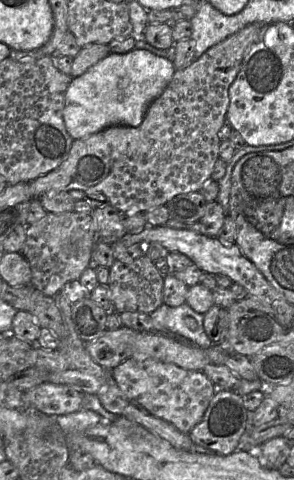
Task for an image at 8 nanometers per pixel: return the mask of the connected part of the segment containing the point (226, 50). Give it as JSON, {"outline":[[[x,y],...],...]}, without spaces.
{"outline":[[[252,23],[229,36],[222,42],[210,47],[202,56],[195,60],[190,66],[182,70],[176,70],[162,94],[156,98],[148,107],[142,123],[137,127],[112,126],[88,137],[74,140],[67,158],[54,170],[44,176],[40,176],[29,182],[32,198],[38,198],[46,193],[68,192],[70,190],[81,190],[84,192],[101,192],[107,198],[107,202],[121,213],[147,212],[154,208],[165,205],[175,196],[195,191],[200,191],[209,180],[216,161],[219,159],[220,138],[219,130],[226,121],[229,107],[229,87],[237,77],[243,59],[251,45],[258,39],[262,26],[266,23]]]}

